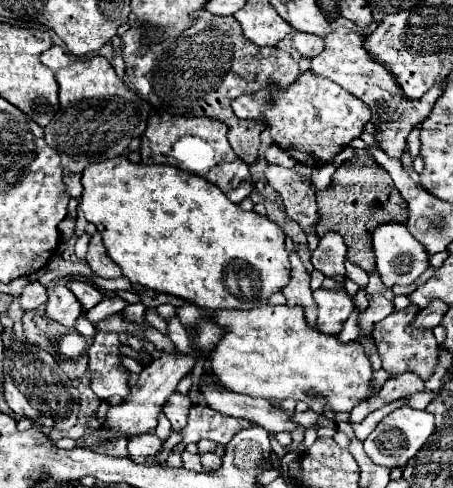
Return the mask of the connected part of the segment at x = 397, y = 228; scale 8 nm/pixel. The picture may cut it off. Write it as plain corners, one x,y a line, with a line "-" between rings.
384,223
378,229
374,229
372,249
376,255
376,271
386,287
412,283
428,269
428,259
430,259
428,251
424,249
422,243
418,243
412,237
412,233
402,223

